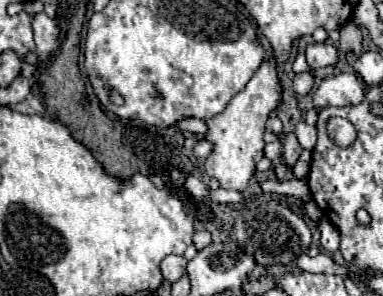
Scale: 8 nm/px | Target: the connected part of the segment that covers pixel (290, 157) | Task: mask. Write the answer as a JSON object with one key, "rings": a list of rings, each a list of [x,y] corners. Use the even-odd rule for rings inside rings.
{"rings":[[[291,132],[291,134],[287,134],[287,136],[283,138],[283,164],[291,168],[291,166],[297,162],[299,154],[301,154],[301,146],[299,146],[295,134]]]}

